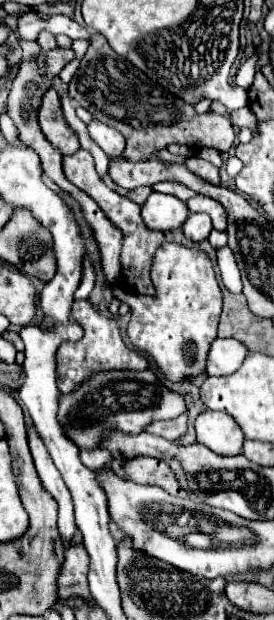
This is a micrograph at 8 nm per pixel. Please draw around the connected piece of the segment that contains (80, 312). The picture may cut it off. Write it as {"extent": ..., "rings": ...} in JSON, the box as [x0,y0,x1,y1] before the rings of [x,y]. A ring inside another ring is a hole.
{"extent":[56,299,148,393],"rings":[[[82,299],[72,305],[72,319],[80,323],[84,329],[84,337],[80,341],[64,341],[60,343],[56,351],[56,377],[58,377],[58,387],[62,393],[72,393],[82,381],[88,379],[88,375],[94,375],[98,371],[112,371],[112,369],[148,369],[148,361],[138,355],[134,349],[126,347],[120,329],[116,325],[116,319],[108,319],[100,311],[96,311],[90,301]]]}

